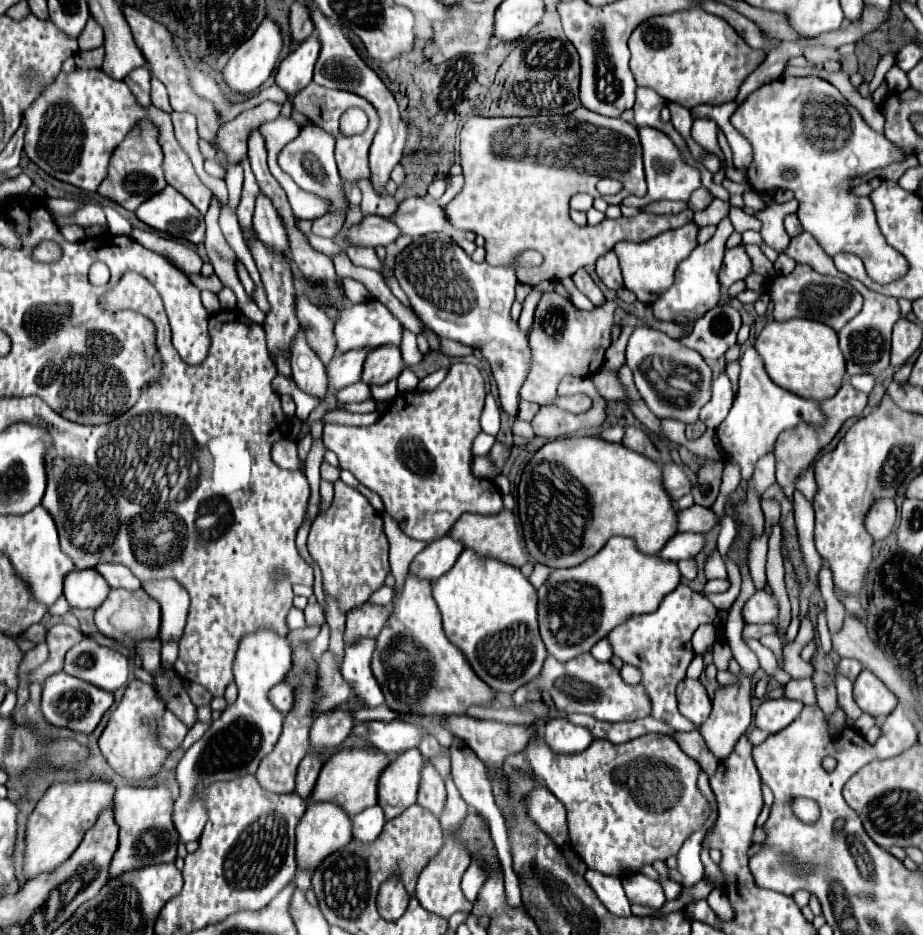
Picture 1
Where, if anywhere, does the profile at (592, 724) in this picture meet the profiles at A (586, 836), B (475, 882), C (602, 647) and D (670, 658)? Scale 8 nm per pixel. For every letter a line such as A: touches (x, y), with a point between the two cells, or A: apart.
A: touches (631, 738)
B: apart
C: apart
D: touches (662, 722)

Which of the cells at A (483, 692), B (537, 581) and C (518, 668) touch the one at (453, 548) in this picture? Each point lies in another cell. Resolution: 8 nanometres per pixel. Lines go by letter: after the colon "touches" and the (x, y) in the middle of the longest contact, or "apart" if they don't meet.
A: touches (420, 577)
B: apart
C: touches (451, 566)

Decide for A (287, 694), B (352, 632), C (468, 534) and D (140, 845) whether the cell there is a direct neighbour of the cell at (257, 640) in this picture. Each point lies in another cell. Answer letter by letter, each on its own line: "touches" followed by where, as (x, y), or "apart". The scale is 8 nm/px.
A: touches (272, 702)
B: apart
C: apart
D: touches (174, 823)

